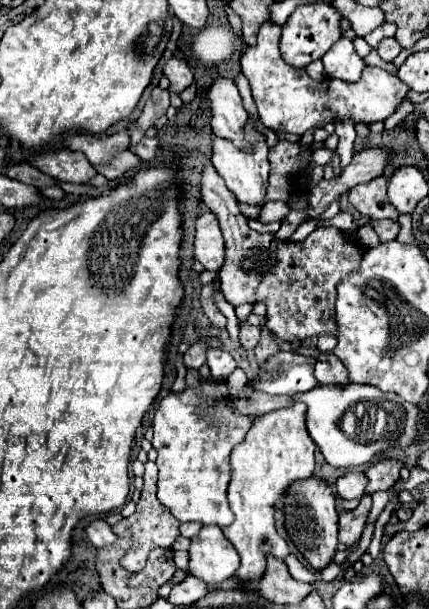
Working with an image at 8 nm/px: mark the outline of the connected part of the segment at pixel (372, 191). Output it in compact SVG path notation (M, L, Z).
M375 177L369 183L361 183L349 191L349 201L369 219L395 219L399 213L387 201L387 177Z

